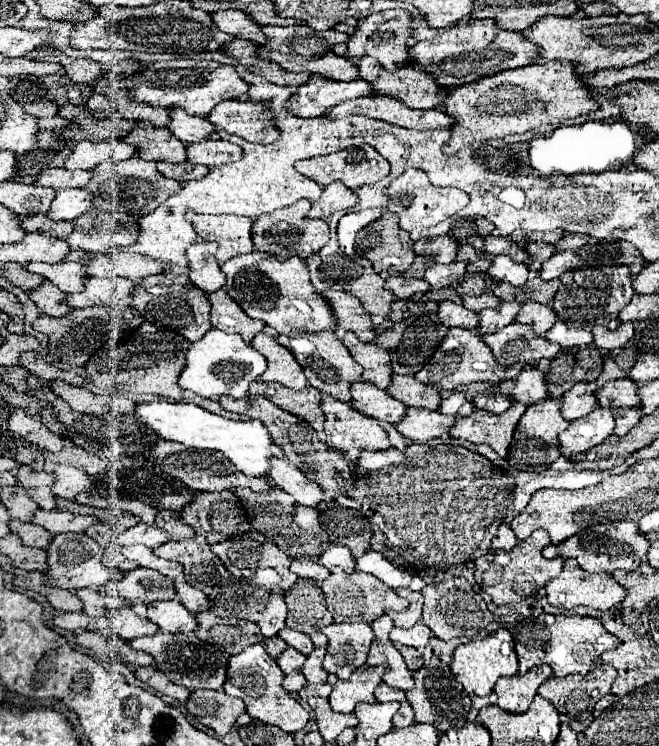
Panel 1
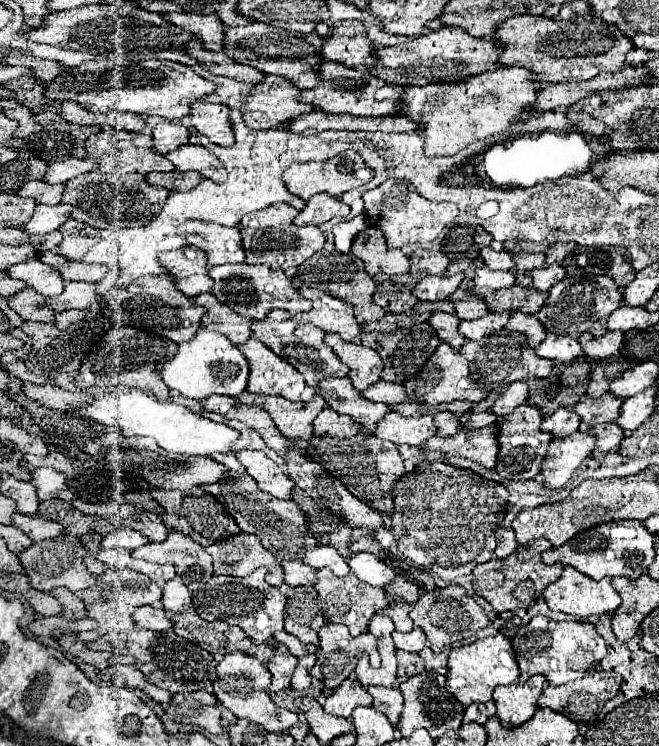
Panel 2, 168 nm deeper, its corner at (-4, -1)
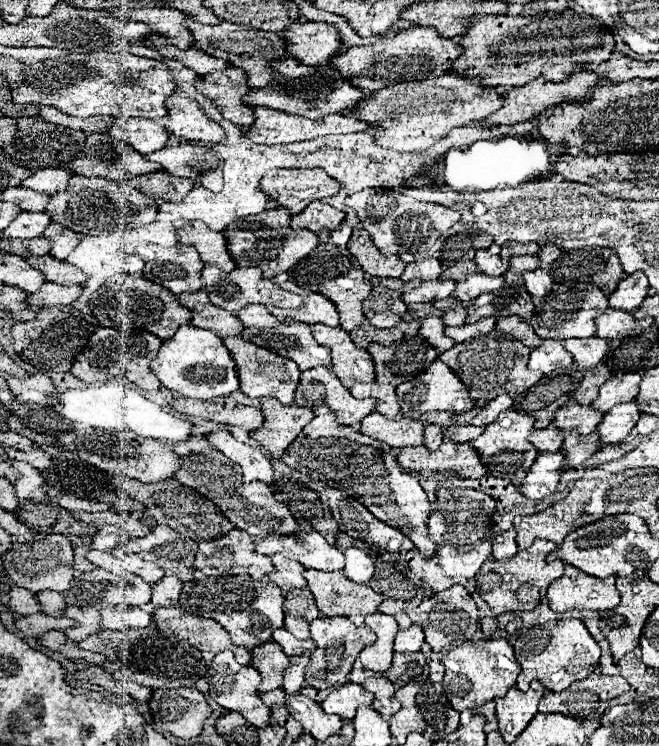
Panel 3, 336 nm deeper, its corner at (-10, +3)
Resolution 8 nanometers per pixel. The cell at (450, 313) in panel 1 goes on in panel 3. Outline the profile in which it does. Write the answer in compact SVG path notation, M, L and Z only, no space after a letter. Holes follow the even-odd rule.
M426 317L426 319L422 319L420 329L418 329L418 335L422 339L426 339L440 353L454 347L452 339L448 339L444 335L444 323L440 323L440 317Z

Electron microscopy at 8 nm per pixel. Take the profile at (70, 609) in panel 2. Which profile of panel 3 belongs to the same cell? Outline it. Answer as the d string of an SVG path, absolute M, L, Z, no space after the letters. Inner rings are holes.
M40 591L40 593L36 593L36 599L42 605L42 613L44 615L52 615L52 617L64 615L66 603L64 603L64 595L62 593L56 593L56 591Z

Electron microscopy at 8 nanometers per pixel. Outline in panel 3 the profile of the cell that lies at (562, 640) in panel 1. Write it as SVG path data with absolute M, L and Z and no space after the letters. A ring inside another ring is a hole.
M580 619L550 621L544 625L522 629L510 639L510 643L514 647L518 665L522 667L516 679L516 687L520 691L528 691L528 685L534 679L538 679L550 691L564 691L572 685L572 681L590 675L598 667L598 659L600 659L600 647L586 631Z

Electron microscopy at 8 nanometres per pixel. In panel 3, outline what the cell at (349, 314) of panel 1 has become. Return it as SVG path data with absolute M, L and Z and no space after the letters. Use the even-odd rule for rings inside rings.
M296 289L298 295L302 295L304 303L298 309L272 309L270 313L276 317L288 317L300 323L322 323L328 327L340 327L340 315L336 311L336 305L330 299L324 299L324 295L314 293L310 289Z

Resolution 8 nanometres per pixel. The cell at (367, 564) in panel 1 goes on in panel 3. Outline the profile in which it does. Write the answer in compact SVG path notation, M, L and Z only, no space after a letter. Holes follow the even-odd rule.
M348 547L344 551L346 563L344 563L344 575L354 583L366 583L374 575L374 561L376 557L370 553L364 553L362 549Z

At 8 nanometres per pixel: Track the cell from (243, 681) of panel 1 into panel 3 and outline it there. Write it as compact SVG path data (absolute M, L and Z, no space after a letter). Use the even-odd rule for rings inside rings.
M232 651L216 653L214 659L208 663L208 671L204 675L208 683L208 695L224 709L238 711L250 725L266 727L270 725L270 709L262 703L256 687L260 685L260 673L252 665L238 665Z

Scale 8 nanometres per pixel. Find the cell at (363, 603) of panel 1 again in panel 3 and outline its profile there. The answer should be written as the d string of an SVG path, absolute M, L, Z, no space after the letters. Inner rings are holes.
M304 571L308 589L316 599L316 607L324 615L344 615L354 625L364 625L366 615L374 613L382 603L382 595L368 585L358 585L346 579L342 571Z

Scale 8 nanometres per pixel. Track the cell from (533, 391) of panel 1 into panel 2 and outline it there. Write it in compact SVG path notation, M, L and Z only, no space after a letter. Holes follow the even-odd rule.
M514 381L514 383L510 383L510 385L504 389L504 393L502 393L502 395L498 397L498 401L490 407L490 411L496 413L498 417L500 417L500 415L508 415L508 413L512 413L516 407L524 405L524 403L528 401L528 397L530 397L530 387L528 387L528 383L526 383L526 381Z

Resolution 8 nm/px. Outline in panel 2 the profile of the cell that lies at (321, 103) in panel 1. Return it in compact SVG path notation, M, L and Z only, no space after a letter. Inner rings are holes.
M266 75L264 83L258 83L244 107L244 121L252 129L274 129L288 123L302 113L310 113L316 107L300 99L302 89L280 75Z

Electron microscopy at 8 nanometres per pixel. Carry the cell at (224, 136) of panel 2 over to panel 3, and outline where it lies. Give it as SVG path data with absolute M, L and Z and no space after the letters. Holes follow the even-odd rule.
M174 93L166 99L168 109L168 121L166 131L176 137L184 137L190 141L210 141L220 143L224 141L224 129L210 121L202 109L196 105L196 101Z

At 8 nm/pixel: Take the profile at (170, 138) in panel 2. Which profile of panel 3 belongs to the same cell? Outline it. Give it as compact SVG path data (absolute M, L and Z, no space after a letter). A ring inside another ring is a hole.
M112 119L110 121L110 131L114 139L120 139L120 143L132 147L140 155L148 155L158 151L168 143L168 133L164 131L158 121L148 121L148 119Z

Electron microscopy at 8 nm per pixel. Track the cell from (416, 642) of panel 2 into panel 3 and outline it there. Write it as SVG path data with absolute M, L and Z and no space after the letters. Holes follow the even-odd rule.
M412 625L410 629L398 631L394 639L394 651L396 653L414 653L414 651L420 651L422 643L424 643L424 633L420 631L418 625Z

